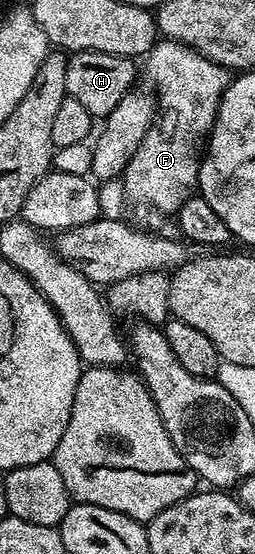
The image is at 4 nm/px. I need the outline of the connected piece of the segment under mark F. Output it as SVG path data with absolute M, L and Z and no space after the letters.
M168 39L158 40L144 58L143 73L153 84L151 89L156 94L157 115L139 151L135 151L125 169L125 195L130 202L146 201L151 208L173 215L197 189L203 142L213 131L221 96L230 83L231 73L225 66L204 57L199 50Z

